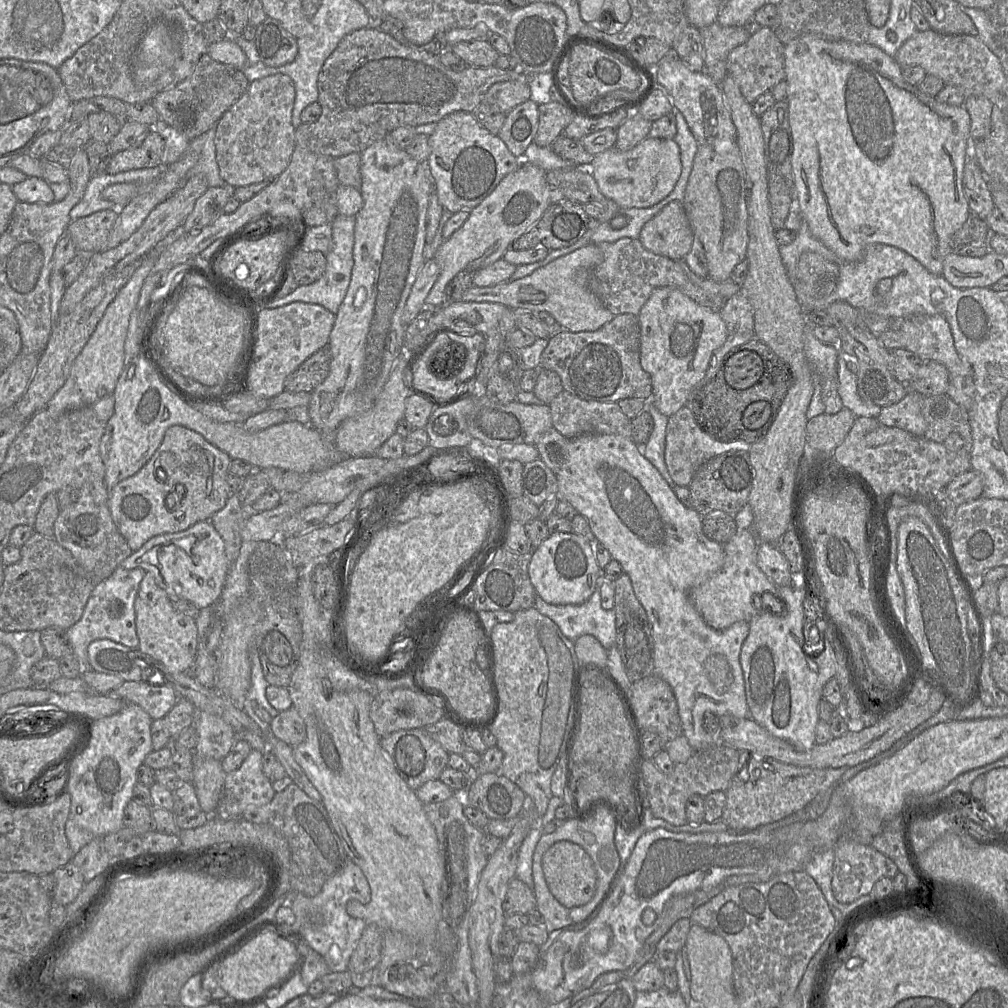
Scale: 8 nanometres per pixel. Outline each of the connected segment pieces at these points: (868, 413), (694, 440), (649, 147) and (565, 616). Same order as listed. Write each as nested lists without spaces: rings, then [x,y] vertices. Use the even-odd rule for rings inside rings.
[[[839,349],[838,356],[838,392],[843,404],[856,417],[876,418],[881,407],[863,401],[857,389],[857,375],[852,373],[846,366],[845,355]]]
[[[684,406],[668,419],[664,452],[665,464],[674,483],[680,487],[688,487],[695,472],[704,462],[729,451],[748,452],[750,446],[743,441],[722,443],[714,440],[698,426],[690,409]]]
[[[652,138],[643,139],[632,149],[620,151],[612,147],[594,156],[590,164],[591,174],[600,192],[613,201],[619,209],[648,208],[666,198],[674,189],[682,170],[679,146],[673,139]]]
[[[601,568],[600,572],[595,591],[583,604],[553,605],[536,594],[535,608],[550,618],[570,641],[574,642],[582,635],[592,635],[608,650],[616,646],[615,612],[601,606],[600,588],[605,579]]]

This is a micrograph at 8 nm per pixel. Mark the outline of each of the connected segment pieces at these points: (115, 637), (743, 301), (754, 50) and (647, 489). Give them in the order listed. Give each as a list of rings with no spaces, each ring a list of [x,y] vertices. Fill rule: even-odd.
[[[118,567],[109,578],[95,584],[82,617],[66,630],[73,653],[84,672],[92,670],[87,650],[89,644],[94,640],[109,639],[131,649],[138,649],[135,599],[145,573],[146,571],[141,568],[123,569]]]
[[[741,286],[725,302],[720,314],[727,327],[727,338],[722,348],[713,357],[711,366],[704,378],[695,387],[695,390],[703,387],[714,377],[724,357],[730,351],[754,339],[753,307],[743,293]]]
[[[760,27],[745,43],[730,52],[727,59],[727,74],[733,78],[749,103],[752,104],[761,94],[767,91],[772,92],[772,88],[776,84],[785,80],[784,48],[785,45],[770,28]]]
[[[583,434],[569,440],[569,459],[567,467],[557,475],[558,493],[560,499],[569,502],[573,508],[588,522],[595,538],[609,551],[612,559],[618,561],[632,583],[632,587],[640,604],[643,606],[651,626],[654,644],[654,673],[666,681],[675,695],[678,712],[682,724],[682,734],[688,739],[695,751],[702,751],[721,744],[720,717],[729,715],[738,719],[750,718],[750,711],[746,700],[745,681],[740,663],[741,648],[749,634],[749,622],[737,621],[724,630],[715,630],[708,626],[689,600],[689,591],[710,575],[717,572],[723,565],[723,545],[709,539],[703,532],[702,516],[694,509],[686,508],[677,498],[674,491],[660,475],[658,470],[644,457],[642,447],[631,438],[614,434]]]

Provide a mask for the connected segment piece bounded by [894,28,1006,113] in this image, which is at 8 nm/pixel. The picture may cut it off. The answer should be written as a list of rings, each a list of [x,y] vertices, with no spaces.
[[[932,28],[906,40],[894,56],[902,69],[921,66],[927,74],[941,78],[944,84],[962,88],[966,96],[981,95],[996,103],[1005,113],[1006,75],[1000,59],[978,36],[942,34]]]

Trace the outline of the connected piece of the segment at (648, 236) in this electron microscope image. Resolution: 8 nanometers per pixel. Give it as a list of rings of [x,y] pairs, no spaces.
[[[671,201],[645,223],[638,240],[649,251],[682,261],[690,251],[693,231],[681,202]]]

